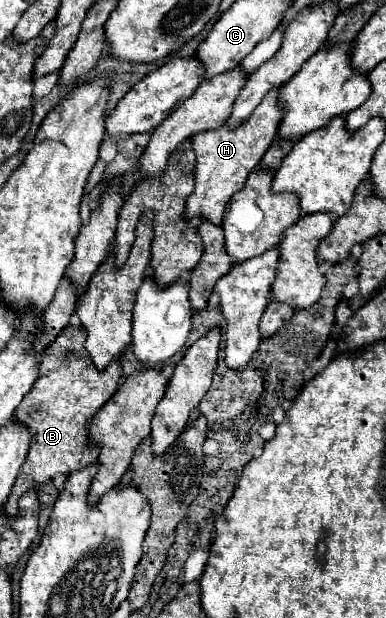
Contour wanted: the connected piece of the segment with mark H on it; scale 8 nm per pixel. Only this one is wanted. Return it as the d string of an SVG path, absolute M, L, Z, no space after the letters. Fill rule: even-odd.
M280 87L268 91L262 103L254 109L254 113L236 129L228 129L228 125L222 125L218 129L210 129L194 137L194 151L198 163L194 171L196 189L188 197L184 213L188 219L206 217L216 225L222 223L222 215L228 207L230 197L244 187L248 175L258 167L260 159L264 157L278 133L278 125L282 121L282 111L278 109L278 93Z

